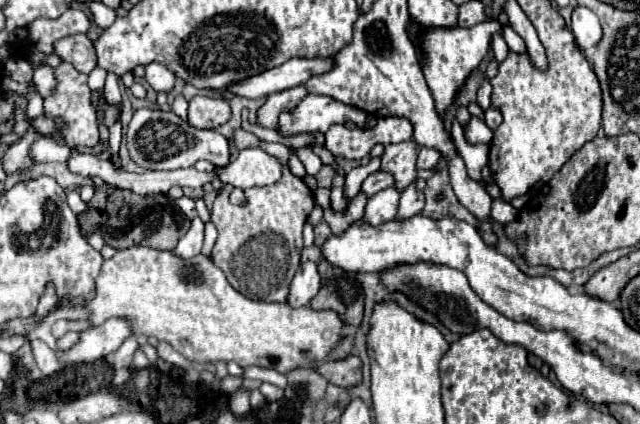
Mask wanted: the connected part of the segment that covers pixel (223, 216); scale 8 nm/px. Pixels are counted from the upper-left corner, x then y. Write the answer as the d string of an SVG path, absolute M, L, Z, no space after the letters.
M235 130L231 142L239 150L247 146L259 146L267 150L271 156L277 156L285 164L285 170L281 180L277 180L271 186L245 190L245 204L241 206L233 206L229 202L229 192L233 188L223 188L223 194L215 198L211 210L211 220L219 230L219 238L213 246L211 260L225 272L229 284L243 296L259 302L287 302L291 280L297 268L301 266L303 226L307 222L309 212L315 206L313 192L301 178L291 174L291 170L287 168L287 146L263 142L247 130Z

